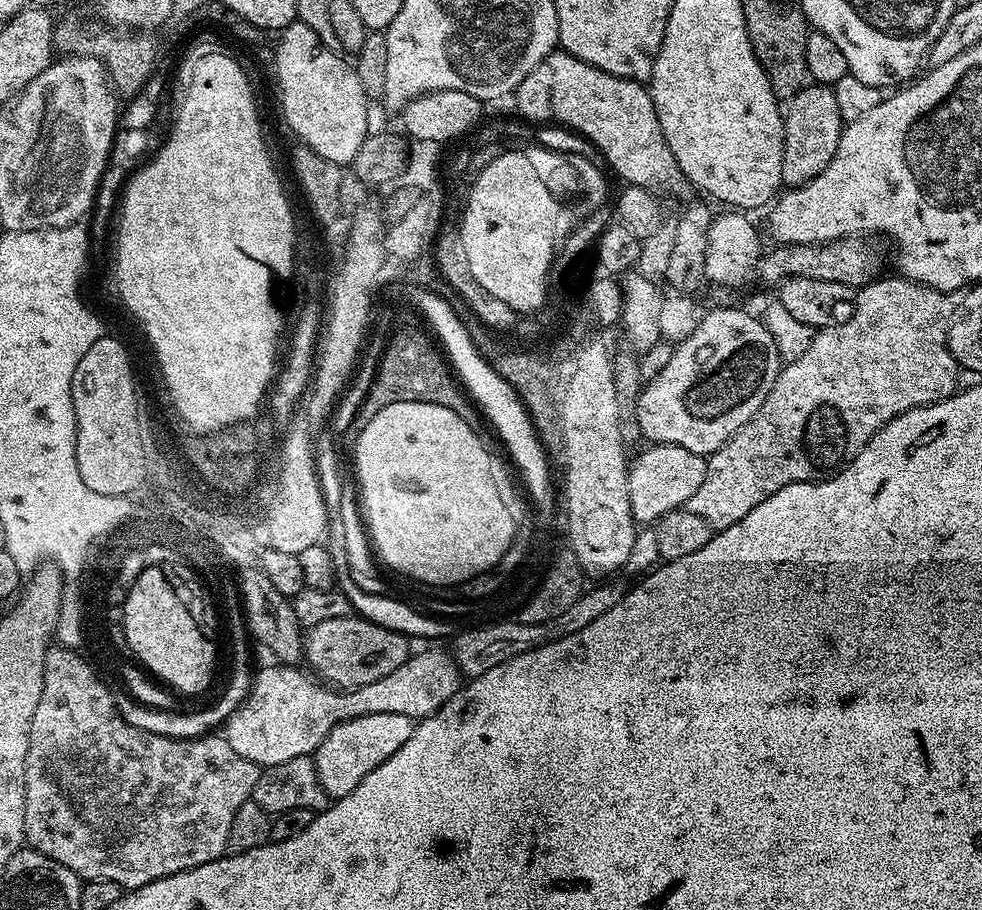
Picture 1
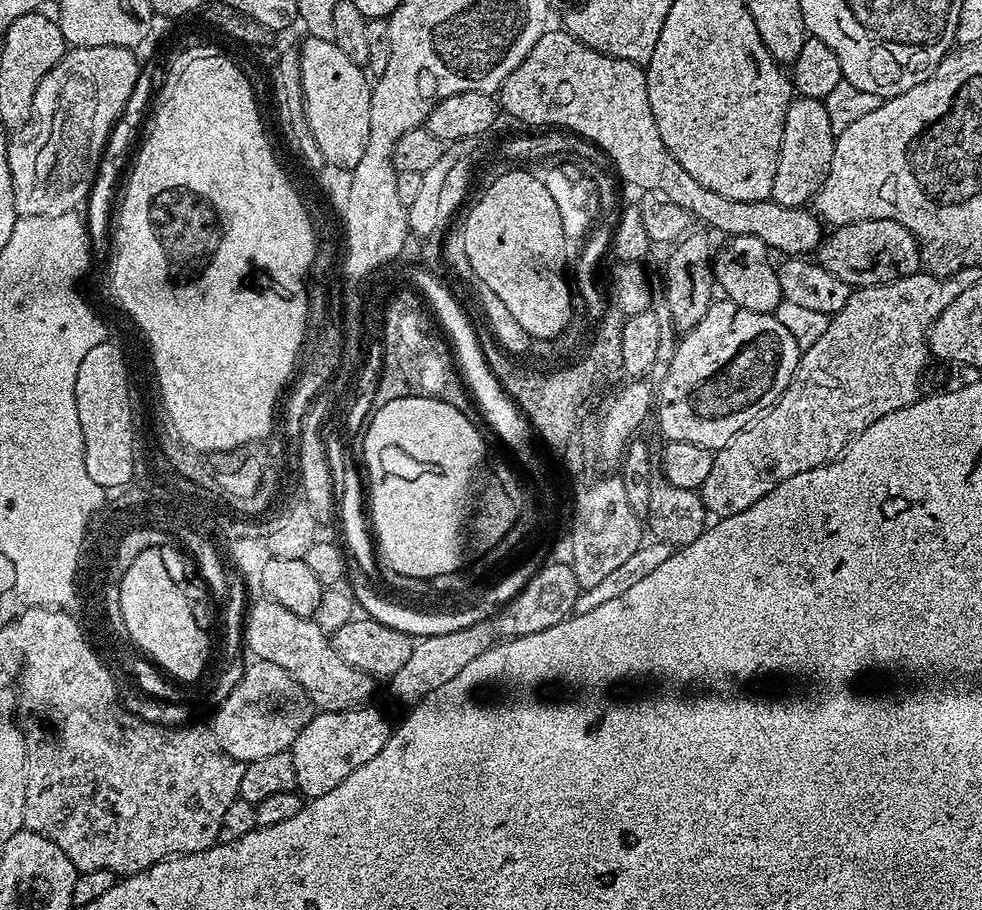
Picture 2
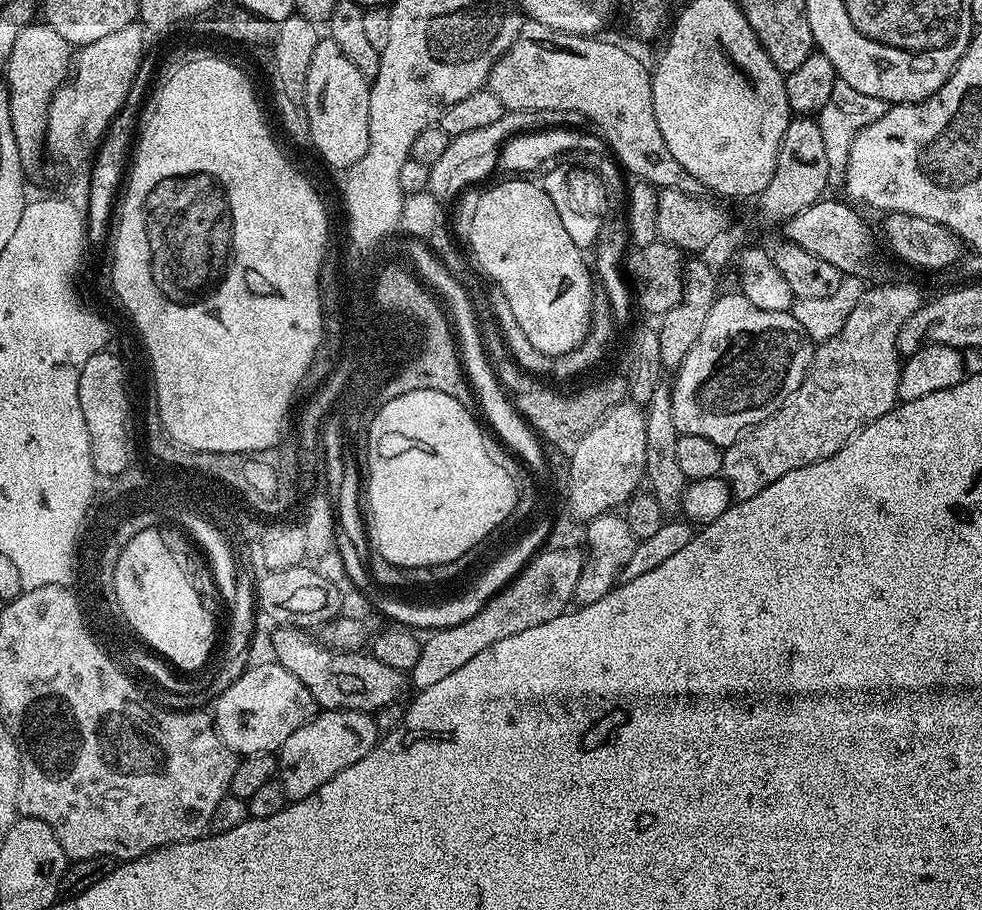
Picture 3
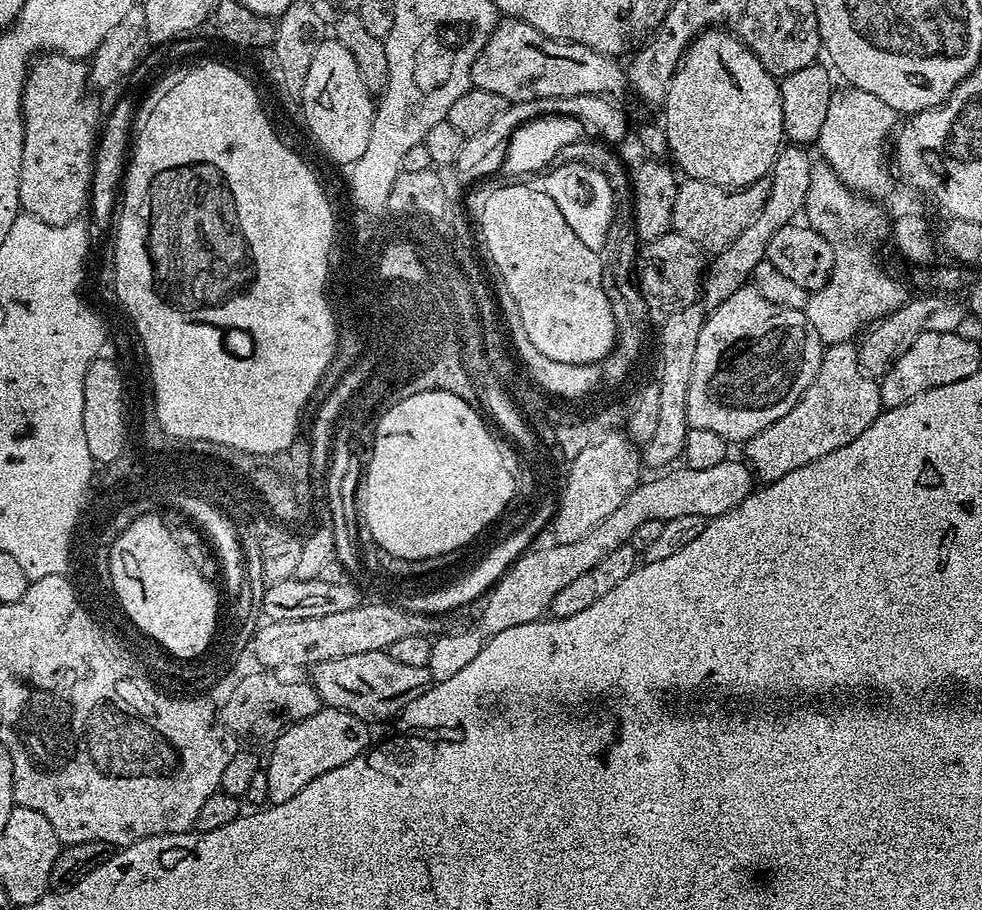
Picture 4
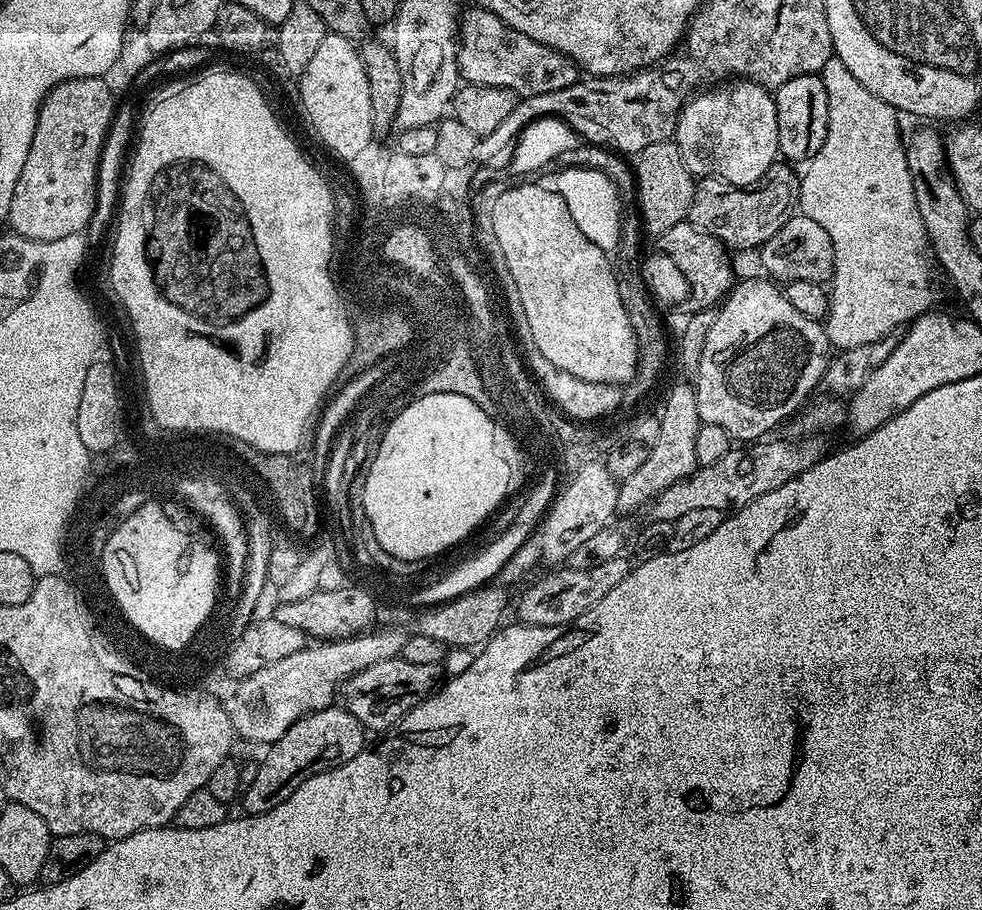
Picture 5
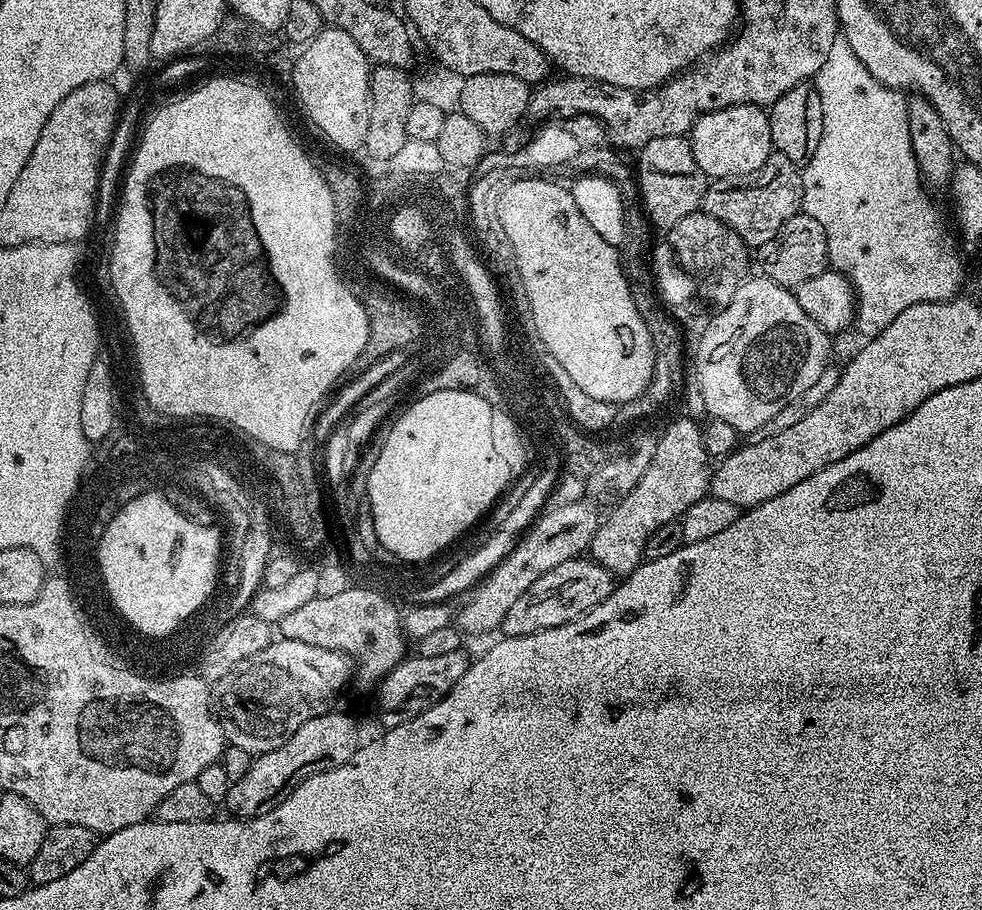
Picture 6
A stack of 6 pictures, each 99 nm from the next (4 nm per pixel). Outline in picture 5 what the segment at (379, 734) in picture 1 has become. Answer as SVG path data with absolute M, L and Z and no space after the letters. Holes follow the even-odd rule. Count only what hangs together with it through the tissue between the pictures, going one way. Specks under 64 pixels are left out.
M343 706L323 708L294 722L294 726L290 726L290 730L282 734L282 738L267 745L265 752L268 753L265 754L264 760L259 761L258 778L255 778L250 787L243 789L243 811L247 815L257 816L274 810L274 806L286 802L286 798L290 798L290 794L294 794L294 790L298 790L298 786L306 782L306 778L342 766L350 762L350 758L364 751L364 735L364 725Z

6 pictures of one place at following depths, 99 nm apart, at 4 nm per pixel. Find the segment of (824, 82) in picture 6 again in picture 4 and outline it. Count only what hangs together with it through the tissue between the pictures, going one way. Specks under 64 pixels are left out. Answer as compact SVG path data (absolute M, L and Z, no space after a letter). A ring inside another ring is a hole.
M825 162L812 165L802 212L804 216L808 215L806 220L810 227L824 235L834 250L834 270L826 286L809 295L803 312L810 318L810 326L818 330L818 338L825 346L855 341L869 326L898 310L910 296L903 282L895 280L880 265L871 246L889 235L889 217L877 201L849 189Z

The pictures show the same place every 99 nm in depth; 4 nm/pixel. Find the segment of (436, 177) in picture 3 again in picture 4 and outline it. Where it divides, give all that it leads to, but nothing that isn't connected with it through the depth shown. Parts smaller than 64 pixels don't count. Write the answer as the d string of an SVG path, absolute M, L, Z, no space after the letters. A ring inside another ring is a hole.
M578 94L574 98L542 98L517 104L509 103L508 108L498 114L497 120L491 126L486 126L486 130L482 130L482 134L474 134L465 139L454 165L455 171L460 171L468 180L480 180L483 176L494 175L500 167L505 167L508 143L514 132L523 124L538 120L540 116L566 115L578 120L585 137L595 138L600 142L620 140L624 136L624 127L627 126L628 120L624 117L623 110L608 100L611 99L607 95Z

